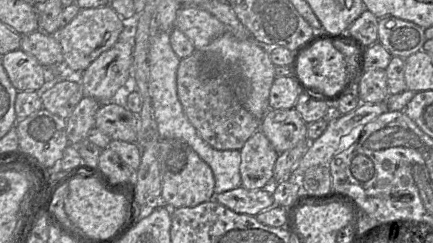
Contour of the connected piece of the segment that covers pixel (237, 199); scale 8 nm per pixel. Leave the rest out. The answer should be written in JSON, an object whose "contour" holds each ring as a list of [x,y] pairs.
{"contour":[[[241,186],[215,194],[214,200],[236,213],[252,216],[275,206],[270,188],[248,190]]]}

